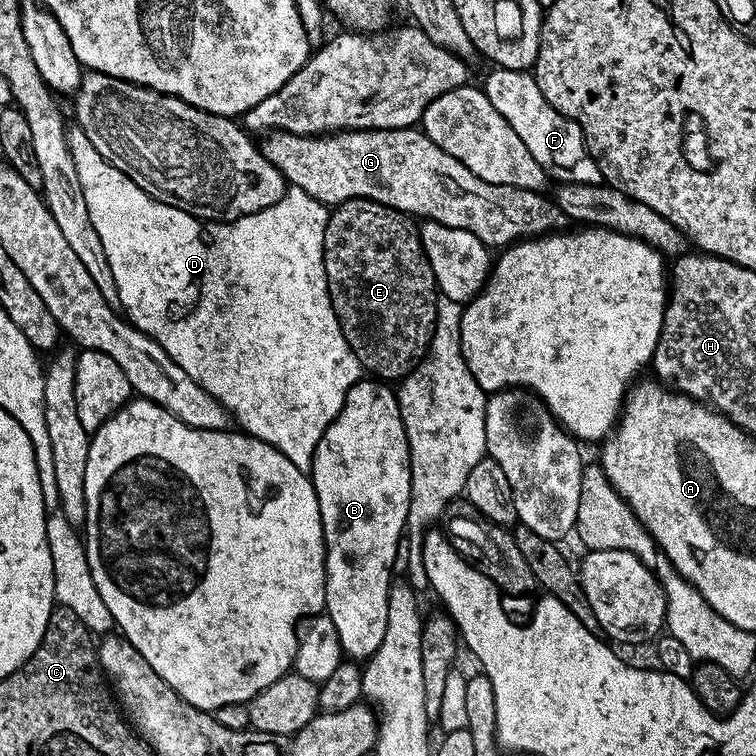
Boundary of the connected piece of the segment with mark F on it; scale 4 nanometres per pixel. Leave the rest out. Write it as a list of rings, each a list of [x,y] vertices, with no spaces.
[[[493,67],[492,73],[482,83],[482,90],[490,98],[494,110],[510,122],[514,134],[522,138],[526,150],[534,154],[534,162],[544,168],[553,181],[561,184],[603,184],[604,175],[598,162],[588,152],[584,130],[578,122],[564,116],[542,94],[531,71]]]

